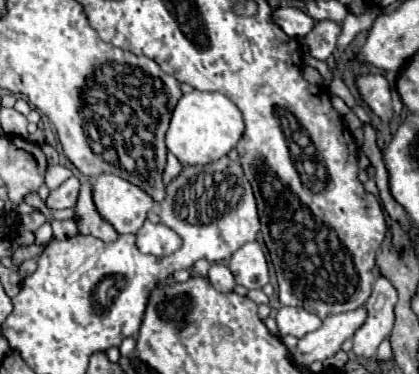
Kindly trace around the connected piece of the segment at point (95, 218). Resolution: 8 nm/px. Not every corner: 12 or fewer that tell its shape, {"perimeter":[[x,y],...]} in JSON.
{"perimeter":[[81,184],[75,210],[81,234],[113,240],[115,228],[93,202],[93,186]]}

